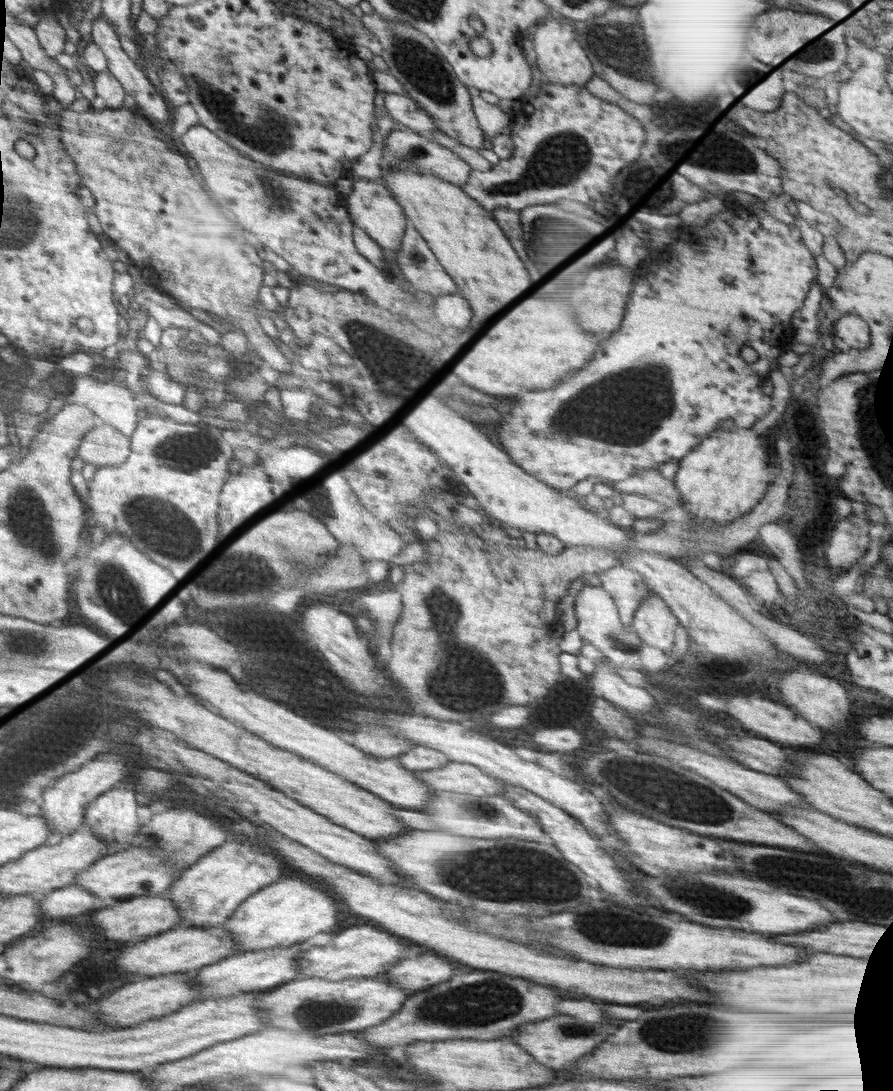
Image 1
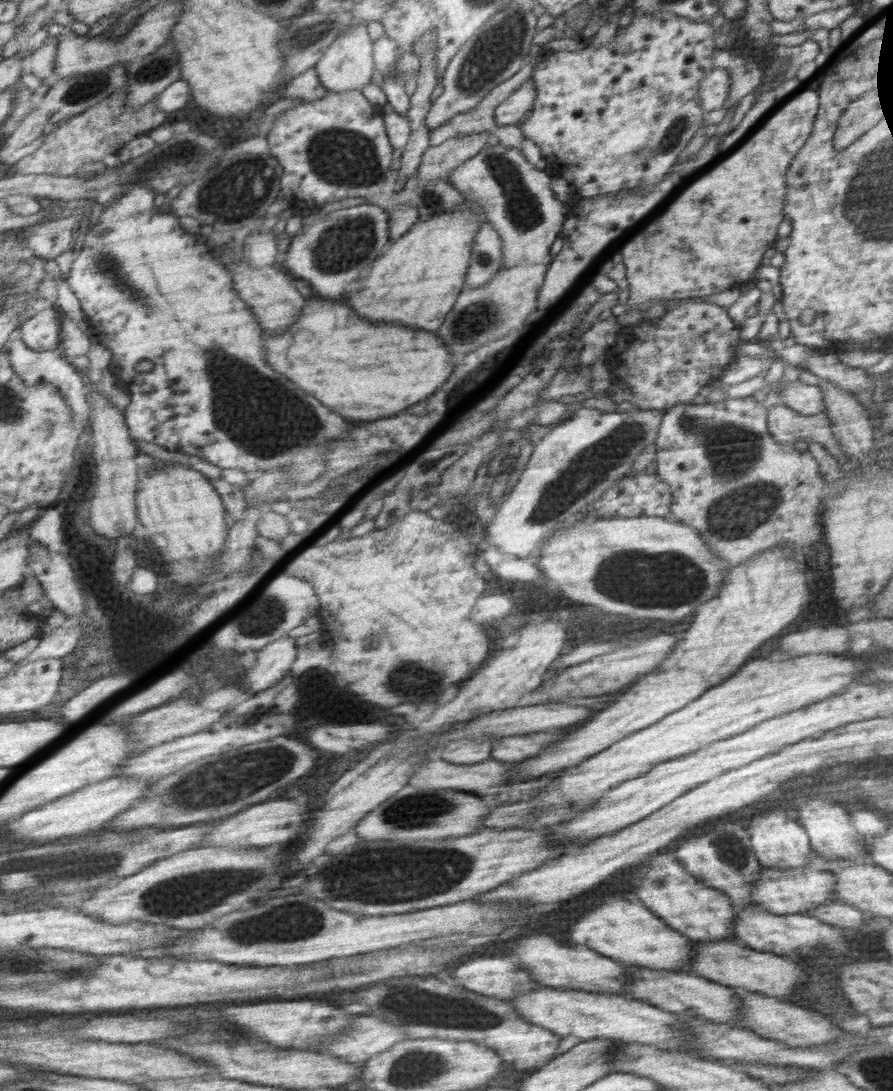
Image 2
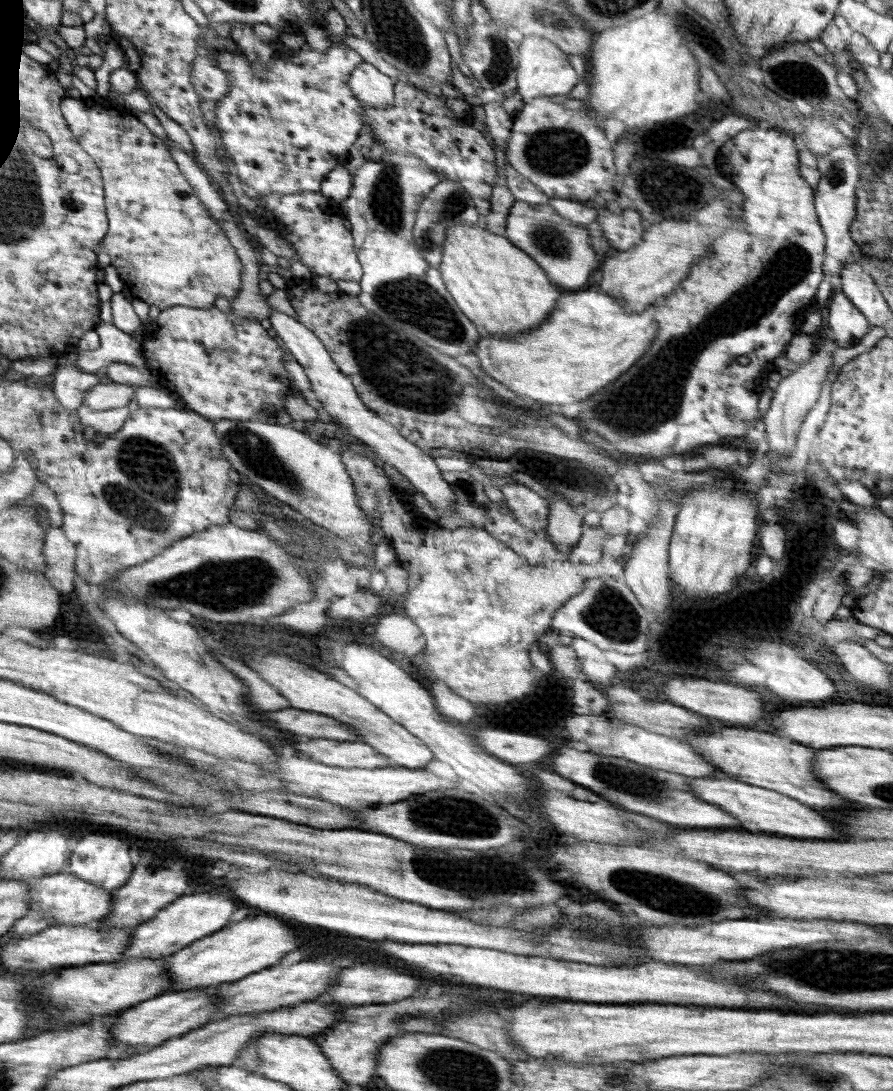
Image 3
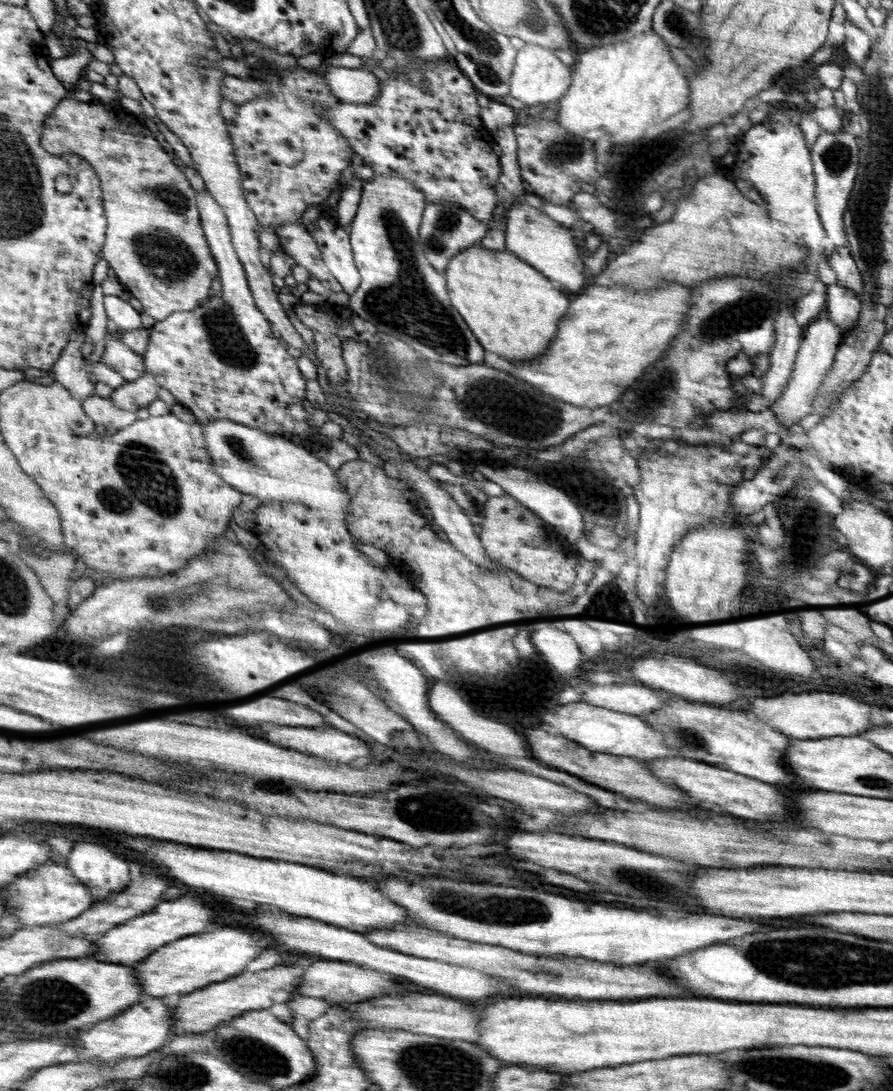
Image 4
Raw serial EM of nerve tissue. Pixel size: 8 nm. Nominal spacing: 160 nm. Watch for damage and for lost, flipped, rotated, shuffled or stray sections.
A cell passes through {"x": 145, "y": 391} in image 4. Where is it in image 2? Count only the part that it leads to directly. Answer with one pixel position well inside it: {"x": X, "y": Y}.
{"x": 808, "y": 400}

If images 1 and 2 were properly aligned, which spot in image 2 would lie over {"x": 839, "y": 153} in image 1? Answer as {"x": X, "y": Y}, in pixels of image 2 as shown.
{"x": 52, "y": 161}

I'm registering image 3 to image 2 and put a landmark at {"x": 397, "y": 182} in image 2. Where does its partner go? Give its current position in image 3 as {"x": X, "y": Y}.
{"x": 501, "y": 176}

